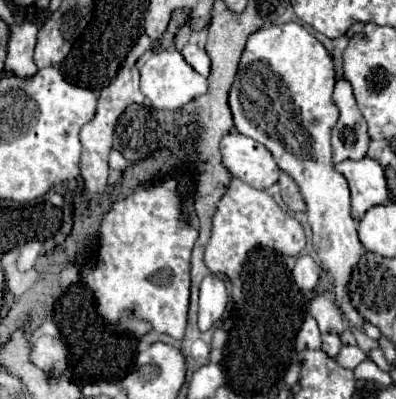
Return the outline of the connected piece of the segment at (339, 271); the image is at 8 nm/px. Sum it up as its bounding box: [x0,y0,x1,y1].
[230,23,364,331]

